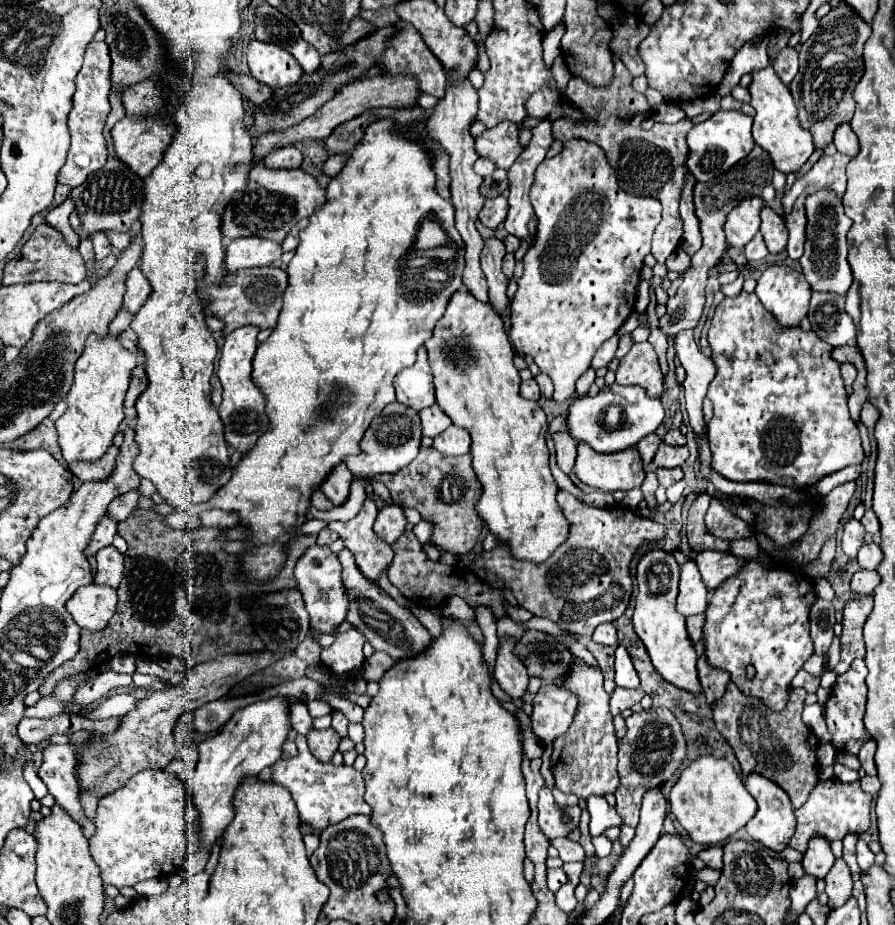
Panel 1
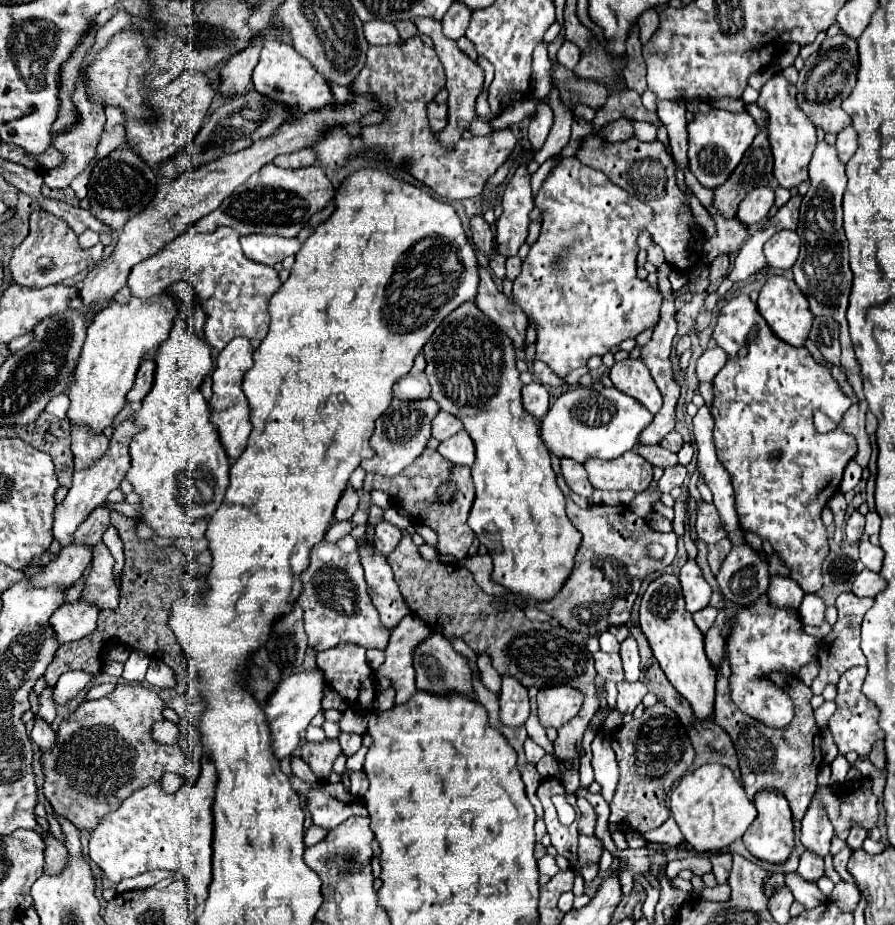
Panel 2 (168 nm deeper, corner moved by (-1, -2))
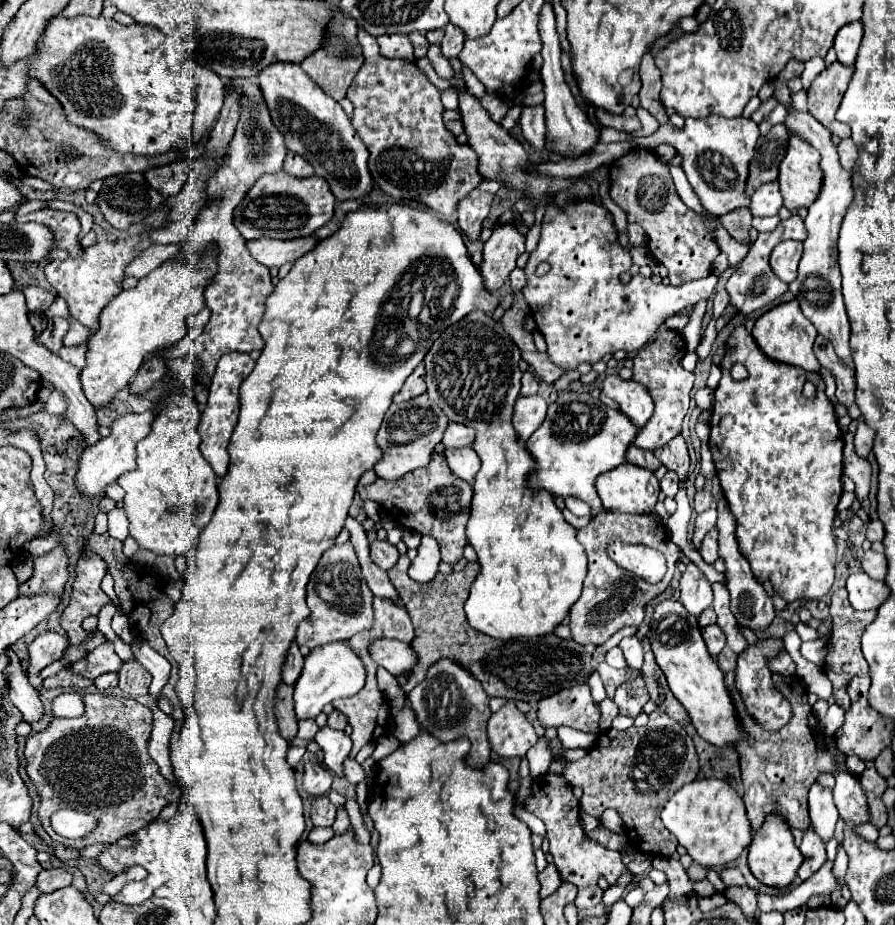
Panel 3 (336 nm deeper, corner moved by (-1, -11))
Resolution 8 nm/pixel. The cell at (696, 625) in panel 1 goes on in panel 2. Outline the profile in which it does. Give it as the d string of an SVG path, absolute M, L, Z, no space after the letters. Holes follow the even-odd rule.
M707 606L707 608L703 608L701 612L697 612L697 614L693 614L693 618L695 618L695 624L697 624L697 628L705 634L711 626L713 626L713 622L715 622L715 616L717 616L717 610L713 608L713 606Z

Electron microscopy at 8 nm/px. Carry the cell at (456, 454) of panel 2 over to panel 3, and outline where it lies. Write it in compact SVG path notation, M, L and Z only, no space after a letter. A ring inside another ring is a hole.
M459 447L459 449L445 449L449 469L467 483L473 483L479 471L479 457L473 447Z

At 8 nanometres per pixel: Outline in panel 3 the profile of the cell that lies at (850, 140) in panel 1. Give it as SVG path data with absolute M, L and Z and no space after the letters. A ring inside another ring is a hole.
M843 139L839 145L837 145L837 151L839 151L839 161L841 161L841 167L845 171L851 171L857 157L859 157L859 149L857 145L851 141L851 139Z

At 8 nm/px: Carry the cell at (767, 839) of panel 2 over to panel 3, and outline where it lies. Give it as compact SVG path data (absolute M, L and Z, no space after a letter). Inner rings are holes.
M771 815L769 819L765 819L765 823L755 833L755 837L753 837L751 845L749 845L749 867L751 867L751 873L763 885L787 887L797 877L797 869L801 867L801 863L803 863L803 855L801 855L801 851L797 849L795 841L793 841L789 825L779 815Z

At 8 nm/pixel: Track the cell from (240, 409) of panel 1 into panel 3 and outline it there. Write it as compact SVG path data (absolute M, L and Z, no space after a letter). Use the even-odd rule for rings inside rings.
M229 353L229 355L223 355L219 359L217 371L215 371L215 375L213 375L213 379L209 383L211 393L209 393L209 401L207 401L207 407L203 411L201 423L199 423L199 435L201 435L201 455L213 467L213 471L215 471L217 477L223 477L227 473L227 467L229 467L227 445L229 445L231 431L237 425L237 415L239 415L239 385L253 371L253 367L255 367L255 361L247 353Z

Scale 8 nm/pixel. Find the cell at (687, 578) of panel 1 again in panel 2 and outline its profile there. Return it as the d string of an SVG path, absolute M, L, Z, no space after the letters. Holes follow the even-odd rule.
M687 560L685 566L679 572L679 580L681 580L681 588L683 588L683 596L685 596L685 610L687 612L699 612L705 606L709 606L711 600L711 586L707 584L707 580L703 578L701 568L697 566L695 560Z

